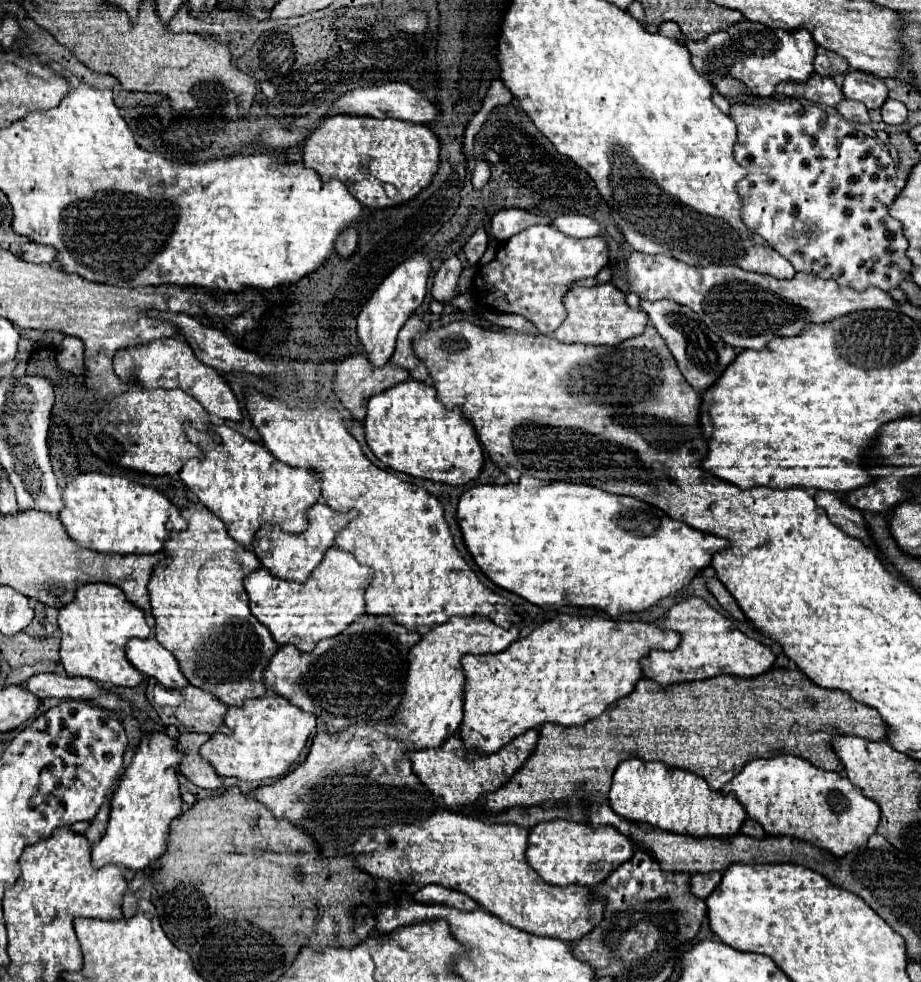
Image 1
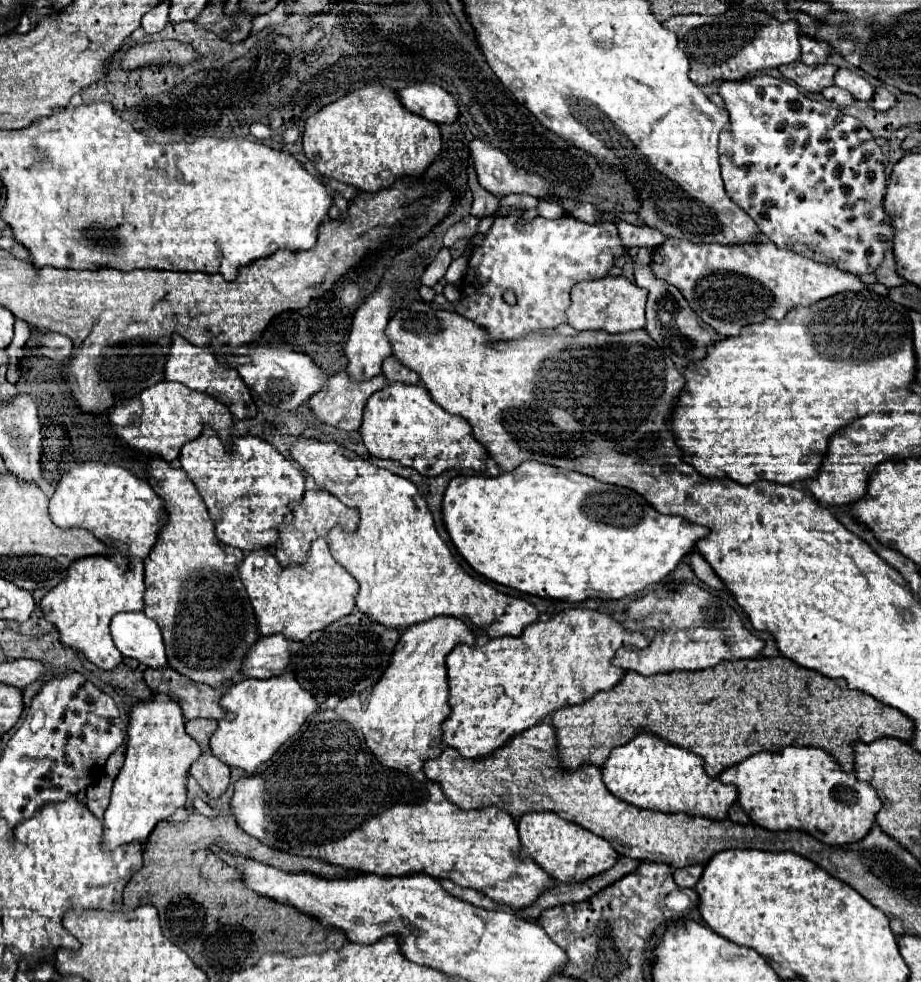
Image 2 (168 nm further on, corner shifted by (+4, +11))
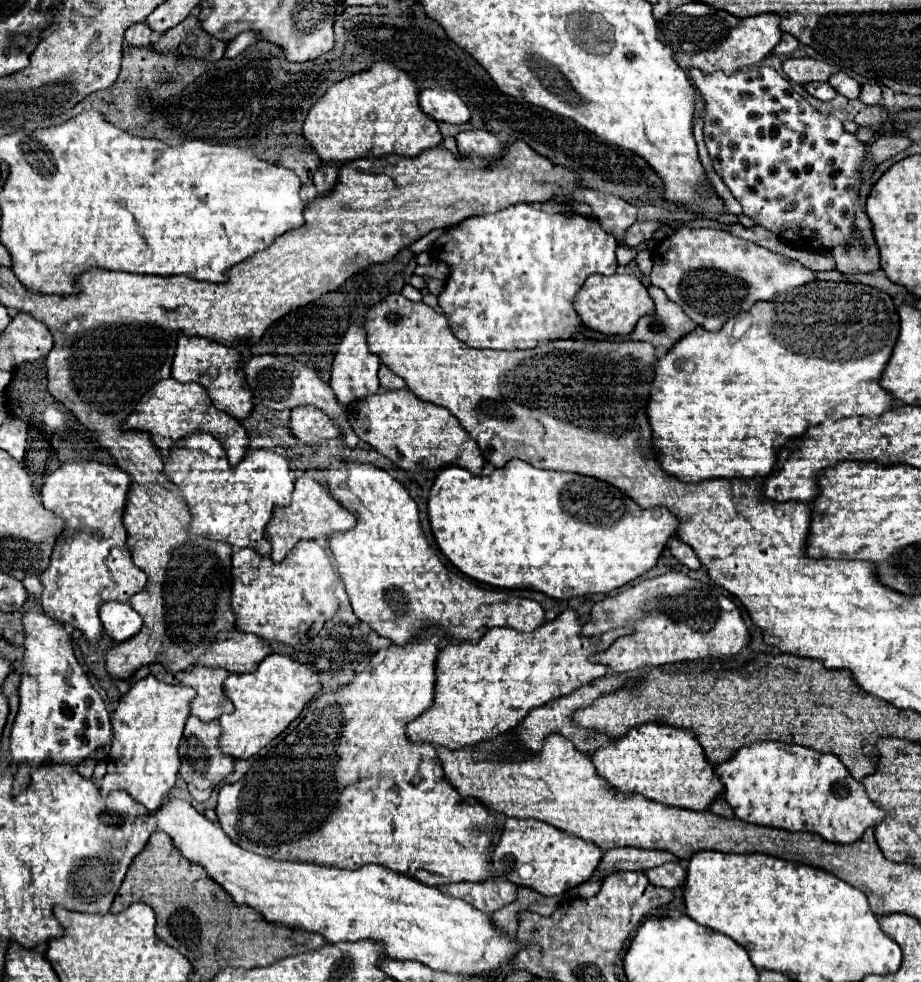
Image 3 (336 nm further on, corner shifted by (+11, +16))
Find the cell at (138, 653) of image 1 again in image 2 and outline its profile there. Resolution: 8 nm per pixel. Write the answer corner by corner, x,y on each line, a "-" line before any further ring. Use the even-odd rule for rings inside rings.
142,611
114,615
110,631
118,651
124,657
138,659
140,663
154,669
168,665
160,627

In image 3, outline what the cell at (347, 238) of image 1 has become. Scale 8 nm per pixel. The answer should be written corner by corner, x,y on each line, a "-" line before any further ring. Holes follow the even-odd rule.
321,164
315,172
315,188
319,196
325,196
333,190
337,182
337,166
335,164

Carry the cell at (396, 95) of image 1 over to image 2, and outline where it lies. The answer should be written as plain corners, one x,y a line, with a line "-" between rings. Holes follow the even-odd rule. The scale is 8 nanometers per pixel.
416,83
398,91
404,107
432,123
454,123
460,115
456,99
434,83

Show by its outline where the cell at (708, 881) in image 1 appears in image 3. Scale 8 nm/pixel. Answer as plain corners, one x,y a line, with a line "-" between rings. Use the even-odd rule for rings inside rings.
667,862
667,864
659,866
659,868
645,870
645,874
655,886
663,886
663,888
683,886
685,878
687,878
687,872
679,862

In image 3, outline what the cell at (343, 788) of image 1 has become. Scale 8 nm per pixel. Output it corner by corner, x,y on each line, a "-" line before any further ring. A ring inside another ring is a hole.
425,626
425,632
421,636
411,638
407,644
397,646
391,644
387,650
377,650
371,654
371,660
364,671
358,672
351,684
339,688
331,694
321,694
315,698
305,718
297,724
295,730
287,734
277,746
269,748
269,752
253,762
245,778
233,784
225,784
219,790
219,802
217,802
217,820
225,834
245,850
251,850
261,856
269,856
275,860
297,860
297,862
313,862
323,866
335,866
335,868
359,868
363,864
383,864
395,872
413,876
429,886
443,886
451,882
485,882
497,878
493,870
489,870
489,850
493,846
493,834
495,834
495,818
493,814
477,800
461,800
461,796
447,784
441,764
437,762
435,746
425,742
413,742
405,734
405,728
411,720
419,718
435,700
435,660
439,646
447,642
447,636
439,626

